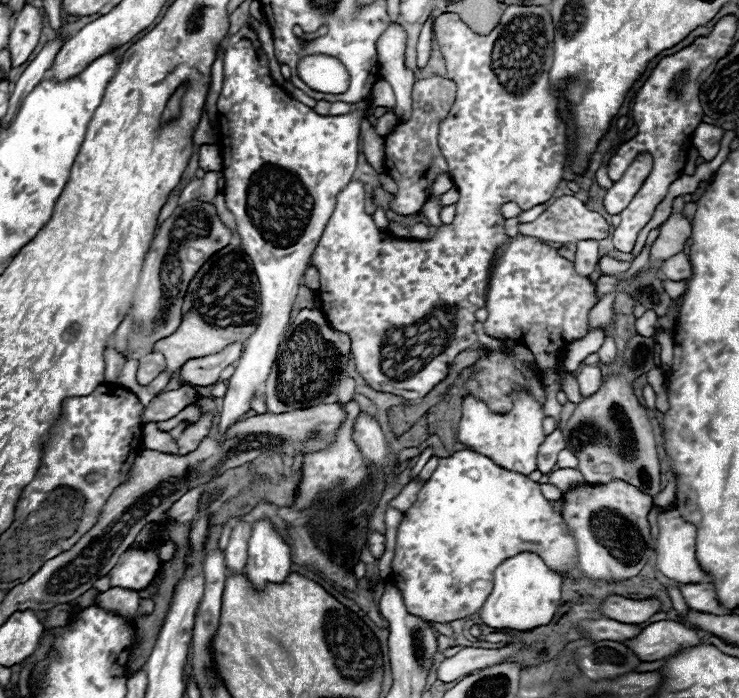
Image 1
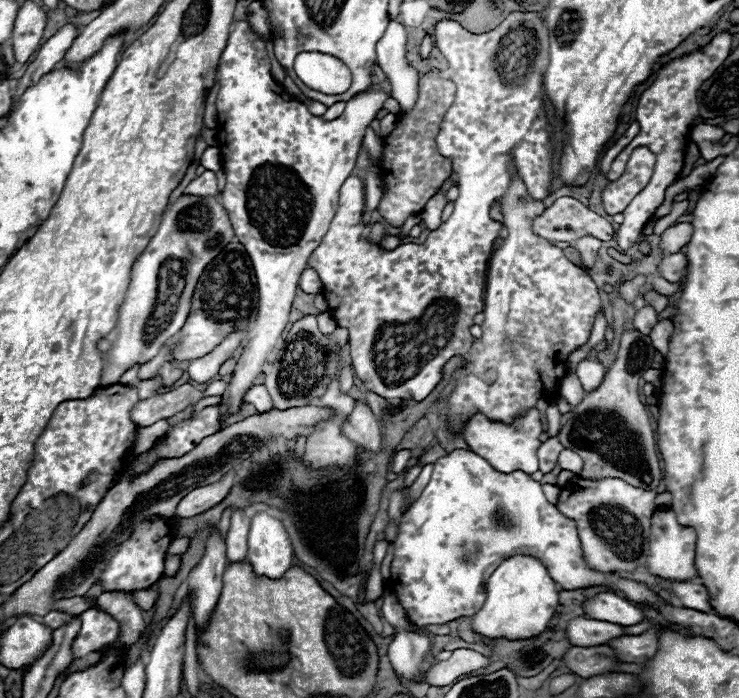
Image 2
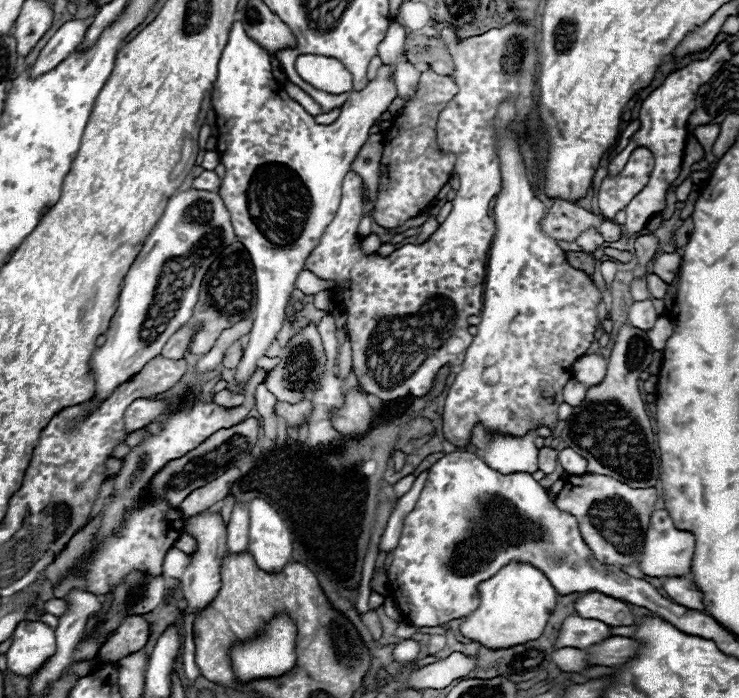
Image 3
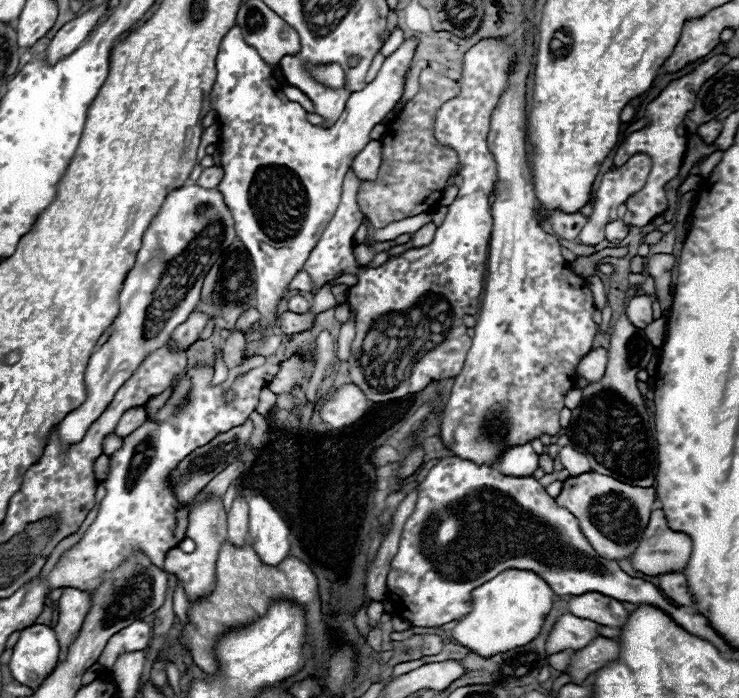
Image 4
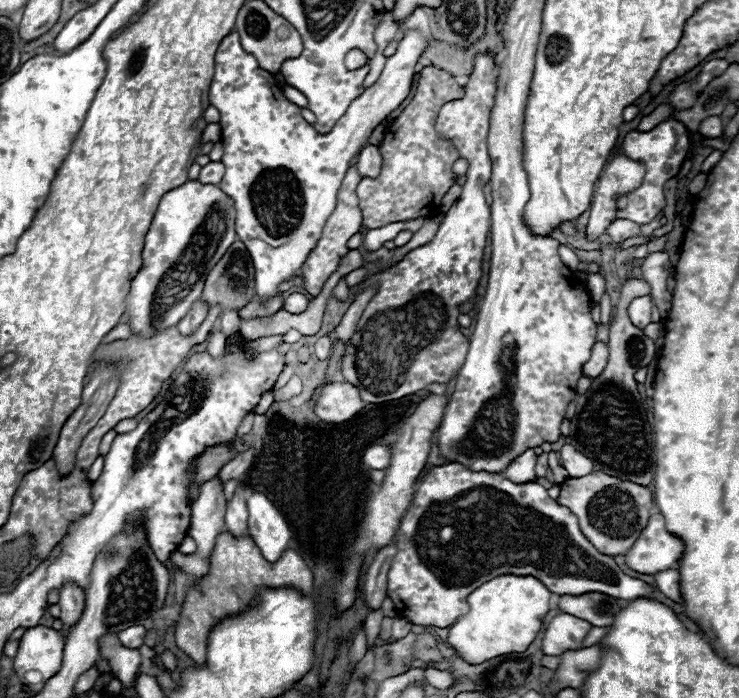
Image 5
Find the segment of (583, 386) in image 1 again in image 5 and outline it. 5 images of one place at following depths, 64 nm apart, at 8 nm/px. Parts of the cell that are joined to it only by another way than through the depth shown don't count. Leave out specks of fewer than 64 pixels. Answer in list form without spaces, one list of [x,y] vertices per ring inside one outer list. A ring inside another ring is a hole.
[[[596,342],[588,364],[584,364],[584,376],[588,378],[600,376],[600,372],[606,368],[606,362],[608,362],[608,346],[604,342]]]

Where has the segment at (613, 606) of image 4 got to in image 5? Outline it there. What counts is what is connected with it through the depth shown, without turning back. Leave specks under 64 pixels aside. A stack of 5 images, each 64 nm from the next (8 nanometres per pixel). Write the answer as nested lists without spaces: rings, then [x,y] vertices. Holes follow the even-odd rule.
[[[588,592],[580,596],[564,594],[558,600],[558,608],[566,614],[590,622],[592,626],[610,626],[616,612],[620,610],[616,598],[600,592]]]

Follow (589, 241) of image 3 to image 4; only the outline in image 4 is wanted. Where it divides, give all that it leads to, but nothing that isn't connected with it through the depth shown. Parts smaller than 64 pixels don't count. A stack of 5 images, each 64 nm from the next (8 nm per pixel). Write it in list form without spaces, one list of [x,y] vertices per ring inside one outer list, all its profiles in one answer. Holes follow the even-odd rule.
[[[645,153],[645,158],[644,156],[634,156],[634,158],[630,158],[626,164],[622,164],[622,166],[618,166],[618,168],[614,166],[614,168],[610,168],[610,170],[602,176],[600,186],[598,186],[598,190],[596,190],[596,198],[594,198],[594,212],[590,214],[586,226],[582,228],[582,232],[580,232],[580,236],[578,236],[578,240],[580,240],[582,244],[586,244],[586,246],[596,246],[598,242],[604,240],[604,228],[606,228],[606,224],[612,222],[612,220],[616,220],[616,218],[618,218],[618,214],[616,214],[618,206],[620,206],[622,202],[626,202],[628,196],[632,196],[632,192],[638,192],[638,190],[644,186],[644,180],[648,178],[648,172],[650,172],[651,168],[652,160],[650,156]]]

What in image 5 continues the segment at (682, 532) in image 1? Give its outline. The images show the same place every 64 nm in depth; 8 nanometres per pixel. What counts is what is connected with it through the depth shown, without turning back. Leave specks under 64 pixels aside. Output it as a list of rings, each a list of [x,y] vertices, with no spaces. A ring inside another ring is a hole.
[[[652,514],[648,526],[638,536],[634,546],[624,554],[626,566],[640,574],[656,574],[664,568],[674,568],[684,552],[684,544],[680,538],[672,536],[666,526],[664,518]]]

